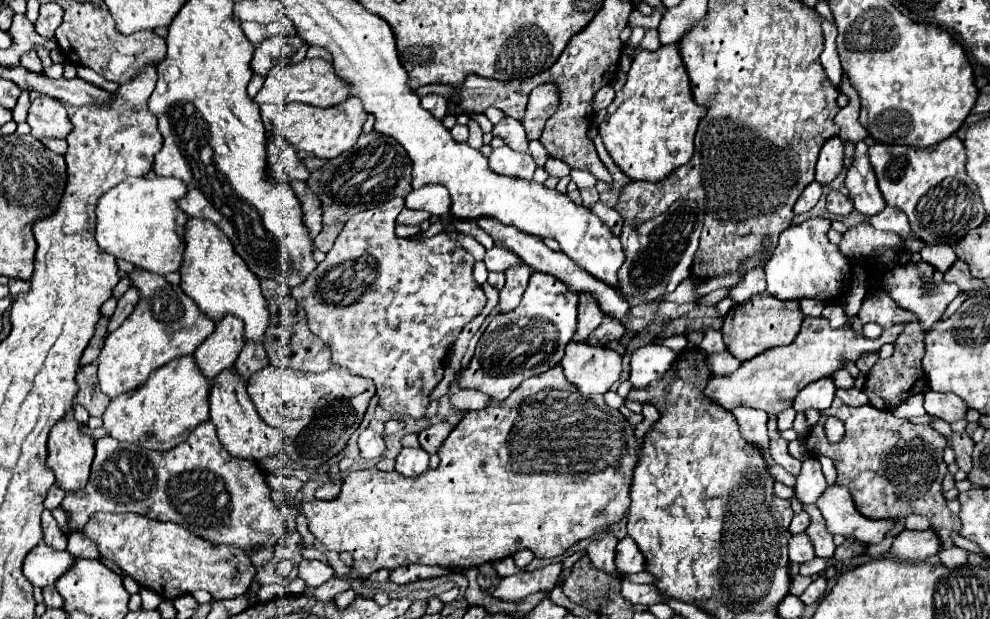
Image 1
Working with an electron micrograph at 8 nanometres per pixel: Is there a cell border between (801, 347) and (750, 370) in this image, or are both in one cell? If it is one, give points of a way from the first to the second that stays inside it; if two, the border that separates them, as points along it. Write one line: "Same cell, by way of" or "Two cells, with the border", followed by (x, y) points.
Same cell, by way of (781, 359)

